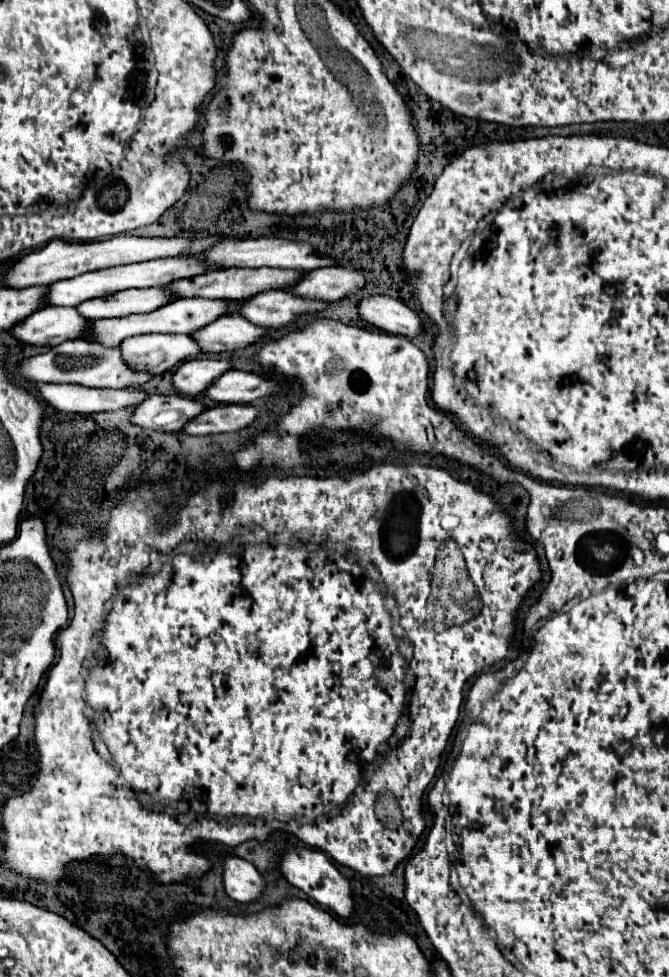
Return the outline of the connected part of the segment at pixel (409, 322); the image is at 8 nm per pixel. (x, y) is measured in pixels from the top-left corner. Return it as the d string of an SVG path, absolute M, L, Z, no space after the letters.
M372 295L368 299L362 299L358 303L358 309L364 321L394 335L404 335L412 339L418 337L424 329L424 321L414 309L386 295Z

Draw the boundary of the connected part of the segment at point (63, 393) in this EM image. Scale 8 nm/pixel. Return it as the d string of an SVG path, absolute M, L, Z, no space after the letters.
M36 383L42 397L64 413L92 415L100 411L118 411L140 405L148 393L138 389L92 389L84 385L40 385Z

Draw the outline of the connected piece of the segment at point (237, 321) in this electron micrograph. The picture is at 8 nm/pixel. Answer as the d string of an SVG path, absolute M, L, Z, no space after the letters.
M232 315L210 323L210 327L192 333L192 337L200 343L204 353L224 353L244 349L266 337L266 333L266 327L258 327L240 315Z

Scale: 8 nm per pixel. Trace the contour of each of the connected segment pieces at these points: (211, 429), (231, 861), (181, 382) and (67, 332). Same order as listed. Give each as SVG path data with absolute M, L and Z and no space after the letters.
M218 405L192 419L192 423L184 427L184 433L210 435L210 433L240 431L244 427L250 427L258 415L260 409L254 405Z
M240 857L224 859L224 887L226 893L238 903L252 903L264 895L266 881L256 867Z
M190 359L174 371L174 387L182 395L198 397L210 387L210 383L230 369L230 361L224 359Z
M46 307L46 311L38 311L38 315L32 315L30 319L26 319L26 323L22 327L14 327L14 331L10 331L16 339L30 343L30 345L58 345L62 341L68 339L80 339L84 335L88 335L92 329L90 319L82 317L74 307Z

